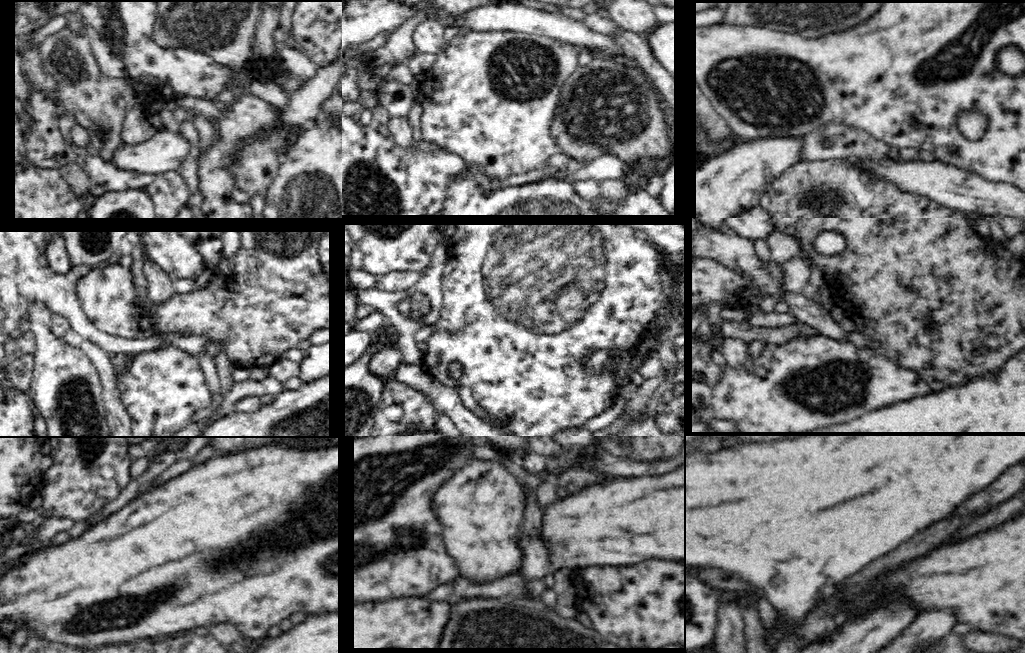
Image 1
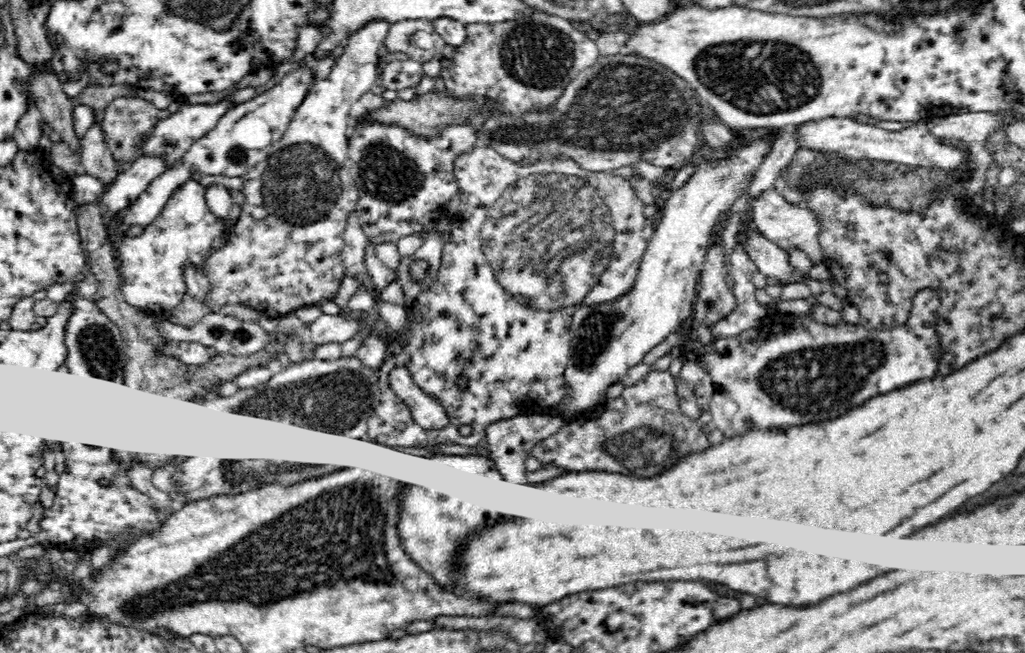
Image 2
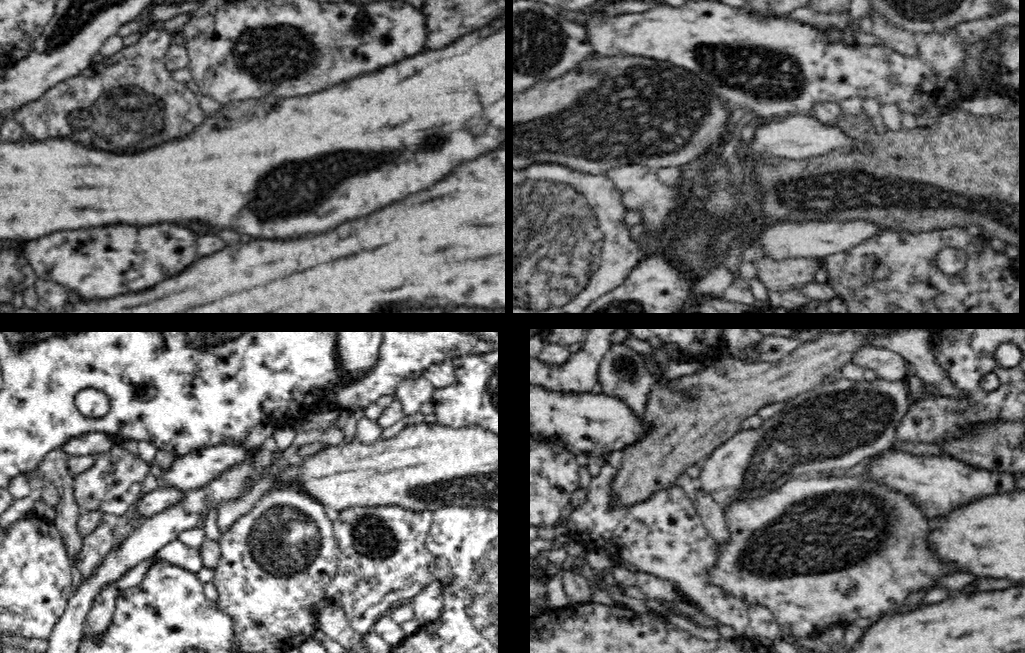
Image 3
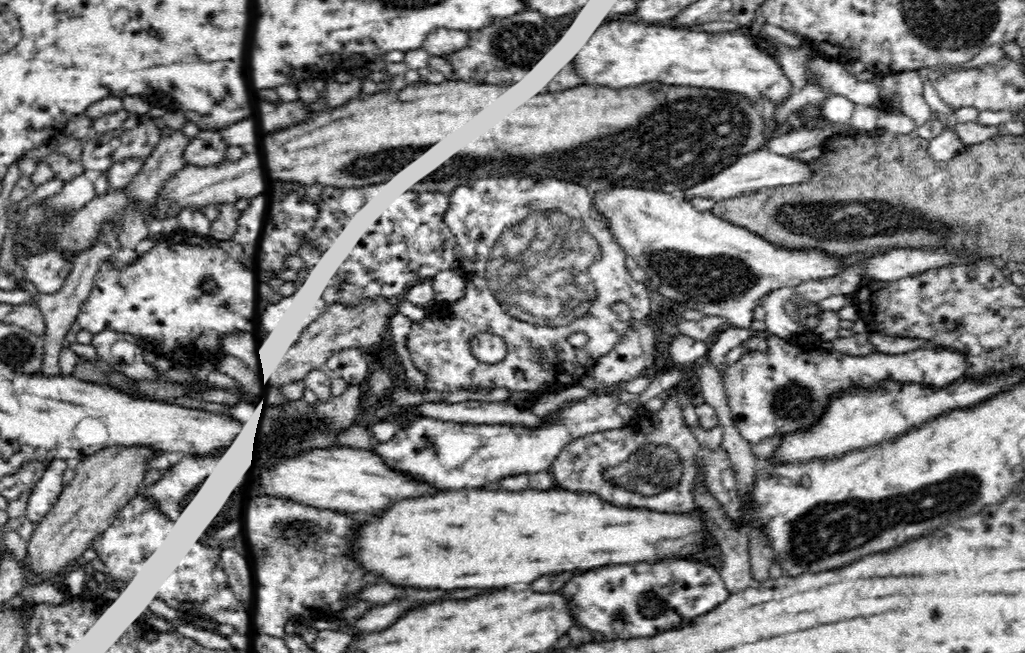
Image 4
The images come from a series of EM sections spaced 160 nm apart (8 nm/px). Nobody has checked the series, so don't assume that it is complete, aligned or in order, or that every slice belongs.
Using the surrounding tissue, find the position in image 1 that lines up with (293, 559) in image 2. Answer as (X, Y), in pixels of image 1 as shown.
(293, 534)

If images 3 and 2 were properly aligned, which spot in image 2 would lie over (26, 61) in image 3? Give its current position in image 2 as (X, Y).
(548, 397)

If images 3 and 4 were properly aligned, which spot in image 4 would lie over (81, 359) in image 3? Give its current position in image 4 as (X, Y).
(98, 18)

